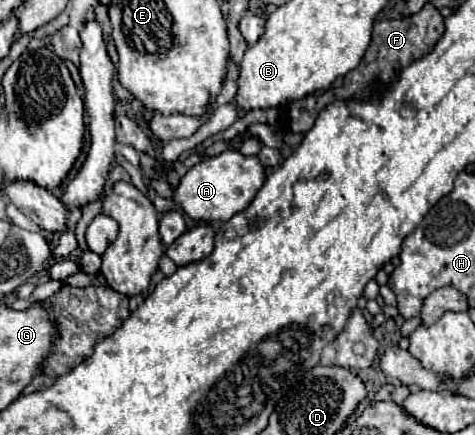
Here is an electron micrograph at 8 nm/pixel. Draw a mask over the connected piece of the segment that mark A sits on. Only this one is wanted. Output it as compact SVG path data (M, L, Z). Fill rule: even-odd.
M228 149L194 165L174 191L174 201L196 221L228 221L254 201L256 193L264 185L264 179L264 165L260 165L258 155L246 157L238 149Z

